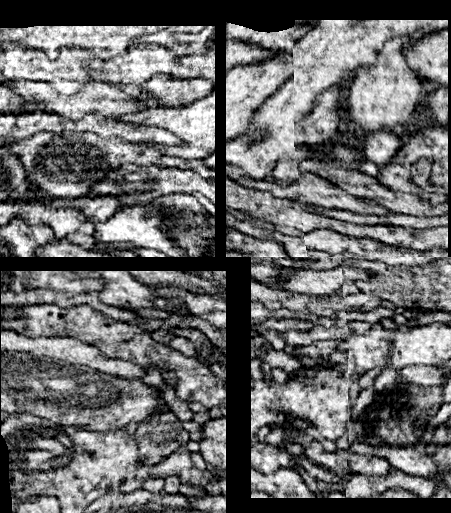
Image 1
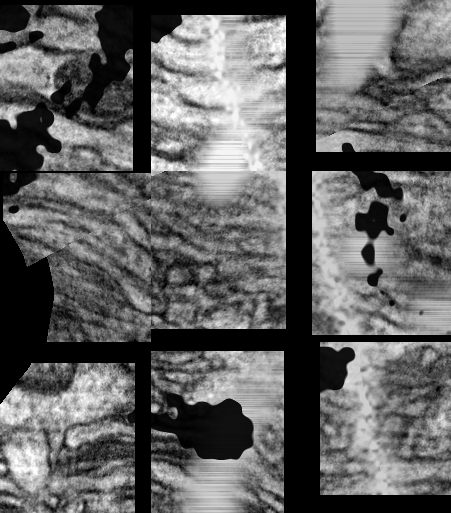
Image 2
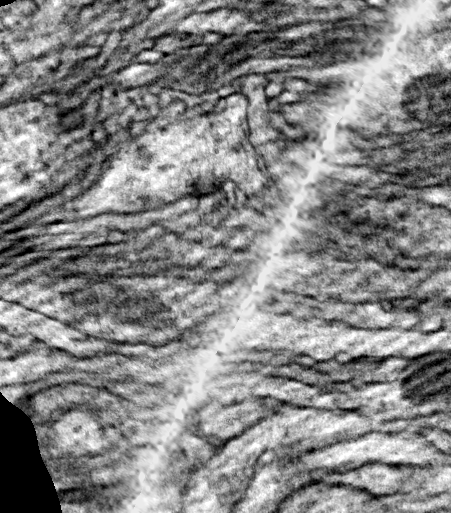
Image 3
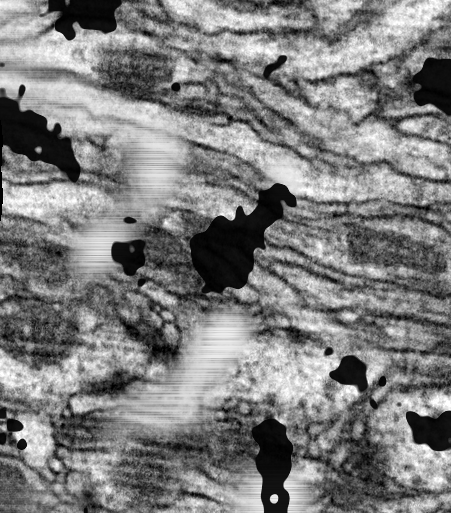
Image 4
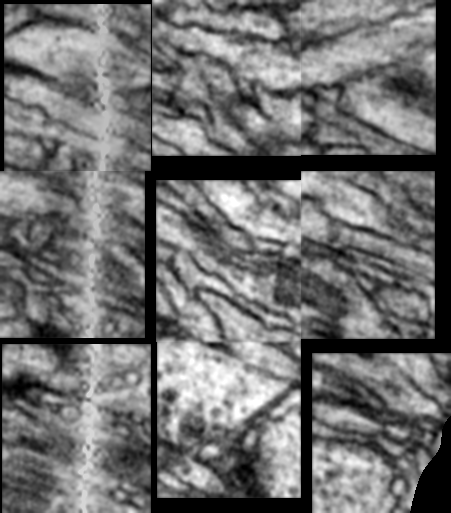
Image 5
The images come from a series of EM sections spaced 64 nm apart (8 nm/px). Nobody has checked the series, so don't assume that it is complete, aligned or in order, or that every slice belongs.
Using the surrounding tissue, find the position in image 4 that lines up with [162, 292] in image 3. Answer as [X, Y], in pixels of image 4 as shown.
[351, 261]

